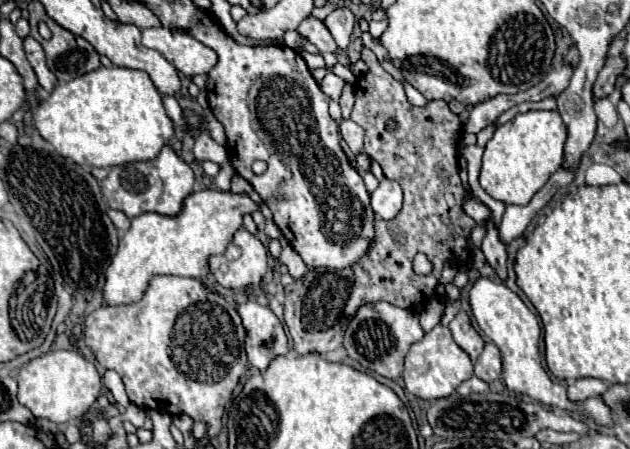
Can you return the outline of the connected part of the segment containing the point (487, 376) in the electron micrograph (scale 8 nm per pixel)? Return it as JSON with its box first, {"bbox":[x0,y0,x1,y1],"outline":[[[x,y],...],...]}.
{"bbox":[475,342,501,382],"outline":[[[487,342],[483,354],[477,358],[475,376],[485,382],[493,382],[501,378],[501,354],[493,342]]]}

